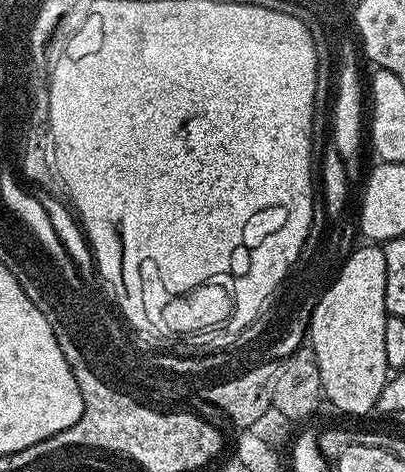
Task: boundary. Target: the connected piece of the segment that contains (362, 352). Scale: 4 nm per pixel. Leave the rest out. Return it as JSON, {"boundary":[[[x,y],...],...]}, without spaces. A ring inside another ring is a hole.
{"boundary":[[[379,245],[363,246],[367,247],[357,248],[344,263],[342,260],[337,274],[326,288],[331,295],[331,345],[309,345],[321,373],[326,402],[331,402],[337,410],[347,415],[367,415],[371,410],[374,412],[389,378],[385,361],[385,321],[388,316],[385,309],[385,253]]]}

